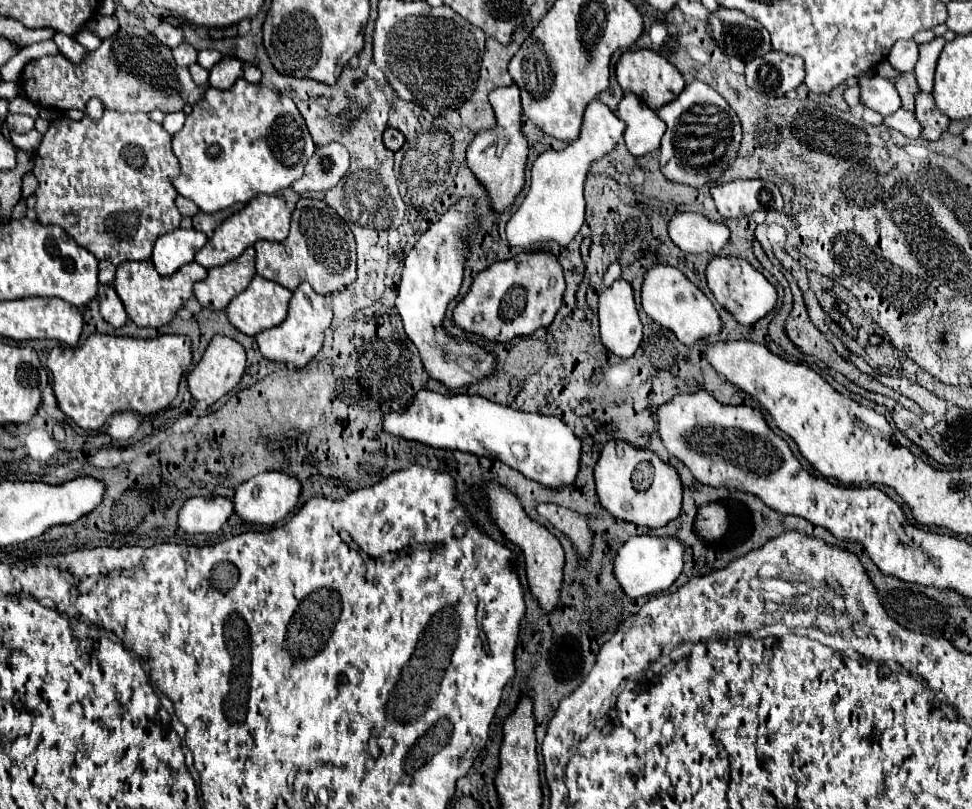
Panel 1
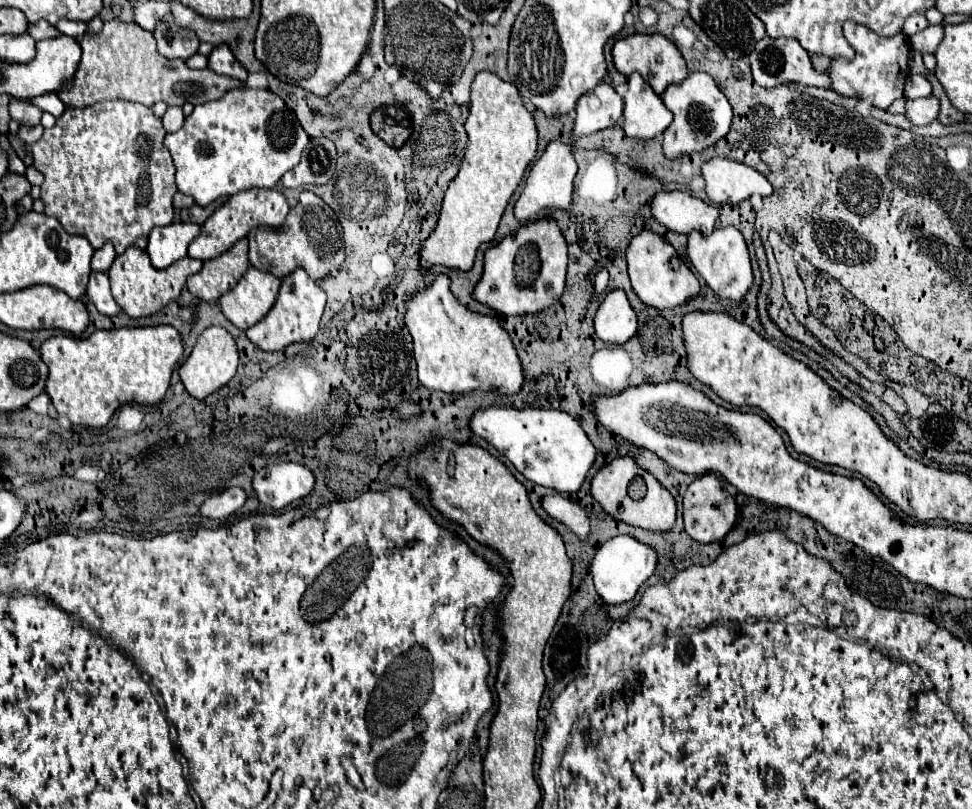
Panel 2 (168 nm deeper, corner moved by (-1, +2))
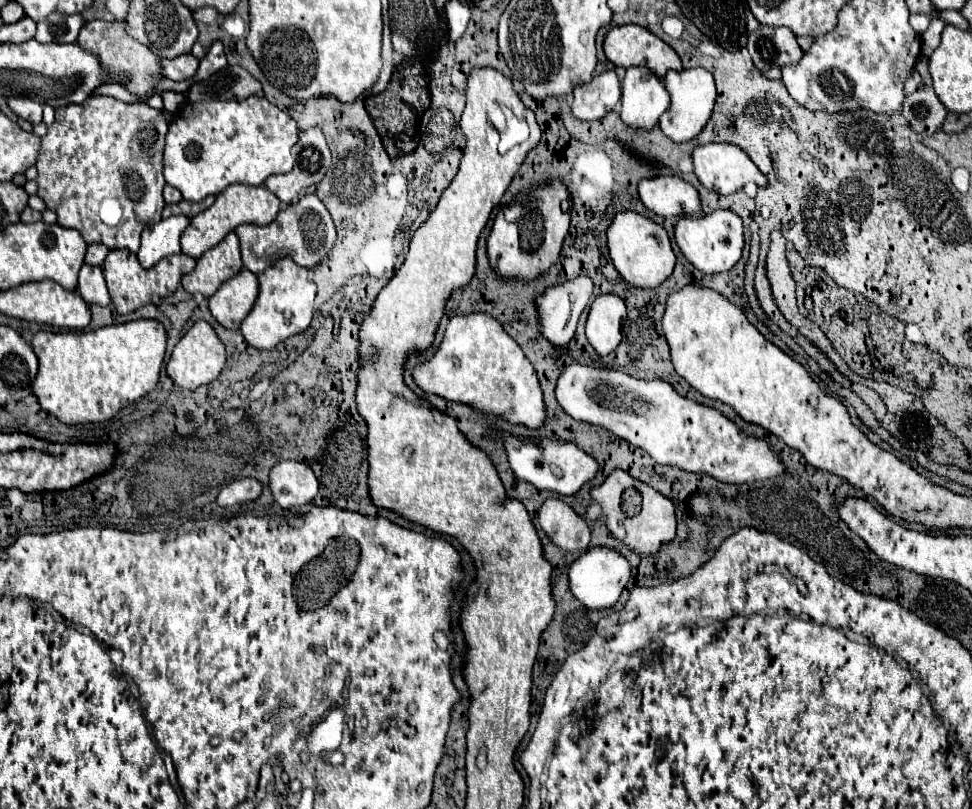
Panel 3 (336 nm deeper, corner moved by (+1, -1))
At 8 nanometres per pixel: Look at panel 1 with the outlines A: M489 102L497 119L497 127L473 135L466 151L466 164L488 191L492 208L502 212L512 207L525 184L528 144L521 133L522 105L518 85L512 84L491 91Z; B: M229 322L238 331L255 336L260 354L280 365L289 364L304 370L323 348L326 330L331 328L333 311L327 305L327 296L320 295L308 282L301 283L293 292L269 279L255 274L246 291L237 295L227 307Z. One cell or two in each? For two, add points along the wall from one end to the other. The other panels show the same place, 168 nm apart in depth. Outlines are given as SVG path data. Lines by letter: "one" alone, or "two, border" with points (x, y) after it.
A: one
B: two, border (292, 292), (286, 316), (283, 320), (279, 324), (253, 335)

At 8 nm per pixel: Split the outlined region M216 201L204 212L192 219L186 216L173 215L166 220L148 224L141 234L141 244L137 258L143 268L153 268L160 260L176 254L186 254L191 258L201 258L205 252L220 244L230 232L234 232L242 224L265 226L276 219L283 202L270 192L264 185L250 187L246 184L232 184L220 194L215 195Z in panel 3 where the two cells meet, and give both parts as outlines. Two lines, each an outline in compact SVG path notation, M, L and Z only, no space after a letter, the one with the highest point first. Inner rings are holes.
M232 184L220 194L215 195L216 201L204 212L190 219L190 224L182 232L180 238L183 254L191 258L201 258L205 252L220 244L230 232L234 232L242 224L265 226L276 219L277 212L281 210L283 202L270 192L264 185L250 187L246 184Z
M173 215L148 224L141 234L137 258L143 268L153 268L160 260L182 253L180 238L190 224L186 216Z

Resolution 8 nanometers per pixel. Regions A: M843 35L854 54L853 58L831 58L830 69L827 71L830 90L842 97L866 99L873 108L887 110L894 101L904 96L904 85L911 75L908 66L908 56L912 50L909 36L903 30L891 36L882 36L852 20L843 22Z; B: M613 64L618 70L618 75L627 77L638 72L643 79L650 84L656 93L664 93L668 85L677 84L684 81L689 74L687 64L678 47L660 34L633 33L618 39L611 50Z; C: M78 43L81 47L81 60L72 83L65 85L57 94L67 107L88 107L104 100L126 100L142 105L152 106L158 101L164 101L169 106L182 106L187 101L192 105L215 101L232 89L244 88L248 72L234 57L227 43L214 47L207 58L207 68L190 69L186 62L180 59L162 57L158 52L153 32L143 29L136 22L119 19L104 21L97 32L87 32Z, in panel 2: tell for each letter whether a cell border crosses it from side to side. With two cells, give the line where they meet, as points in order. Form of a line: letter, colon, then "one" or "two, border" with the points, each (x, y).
A: one
B: one
C: two, border (207, 68), (218, 74), (233, 76), (243, 82)

